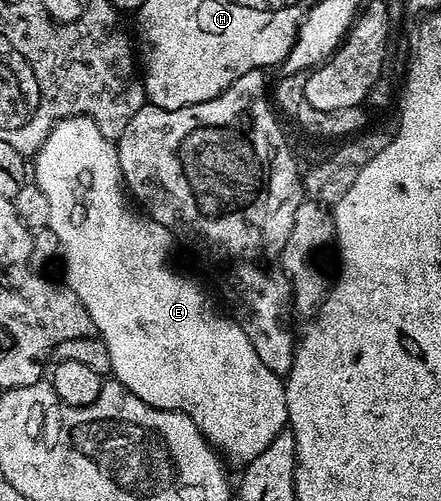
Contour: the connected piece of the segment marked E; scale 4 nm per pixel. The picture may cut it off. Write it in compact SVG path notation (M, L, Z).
M66 116L57 119L34 160L34 183L50 202L47 228L58 234L62 249L63 279L86 306L86 314L90 314L106 350L110 350L111 375L142 402L162 410L184 412L205 440L229 461L237 460L240 466L246 466L258 458L276 435L285 431L288 407L284 380L266 370L235 319L219 316L202 289L187 288L183 278L164 265L174 237L157 220L136 216L137 209L126 195L116 144L98 130L89 116Z

